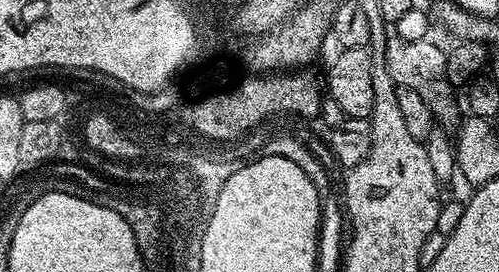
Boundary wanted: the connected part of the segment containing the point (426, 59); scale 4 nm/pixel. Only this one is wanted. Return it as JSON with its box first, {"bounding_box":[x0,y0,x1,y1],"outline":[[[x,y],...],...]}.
{"bounding_box":[385,37,463,129],"outline":[[[389,37],[385,40],[385,68],[391,73],[391,81],[395,81],[401,87],[411,89],[431,109],[434,120],[442,128],[453,129],[462,122],[463,111],[457,108],[457,95],[453,82],[447,77],[447,65],[445,64],[446,52],[440,51],[433,44],[432,38],[428,39],[398,39]]]}

